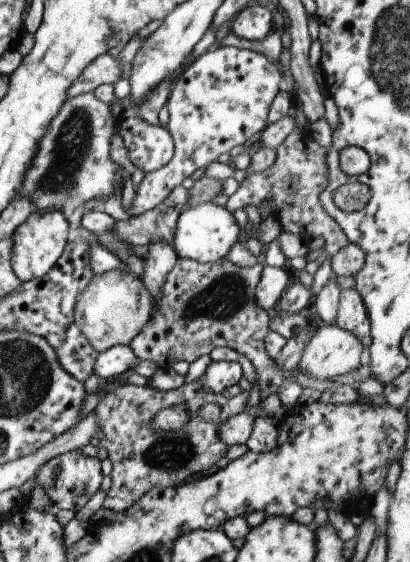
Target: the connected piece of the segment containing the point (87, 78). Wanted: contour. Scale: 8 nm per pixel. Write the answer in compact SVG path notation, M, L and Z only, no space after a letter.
M107 54L100 55L94 58L84 68L84 72L72 82L72 86L66 92L66 98L71 99L86 94L102 84L115 85L120 80L120 76L122 76L122 68L118 58Z

